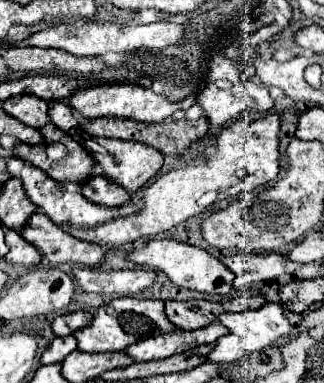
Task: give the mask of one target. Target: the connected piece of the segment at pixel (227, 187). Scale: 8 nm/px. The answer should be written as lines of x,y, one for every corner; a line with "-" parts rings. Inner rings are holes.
268,114
252,122
246,122
246,118
242,118
218,134
216,138
218,152
208,162
170,170
168,174
160,176
152,186
144,188
144,208
138,214
116,218
112,222
102,224
100,228
90,228
90,230
66,224
66,232
70,232
80,240
102,244
106,248
122,246
140,240
144,236
154,236
158,232
168,232
176,224
182,224
188,218
206,212
214,202
232,198
240,192
252,192
254,188
276,180
280,174
278,132
280,132
278,114

